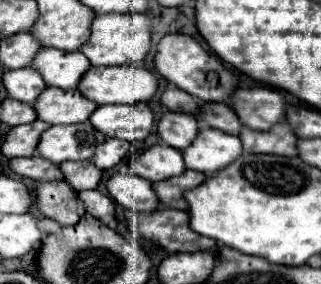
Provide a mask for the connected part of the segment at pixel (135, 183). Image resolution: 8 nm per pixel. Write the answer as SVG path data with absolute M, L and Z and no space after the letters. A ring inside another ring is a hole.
M116 173L106 183L112 199L128 211L136 213L152 213L160 207L160 201L152 189L150 181L144 181L136 175Z

